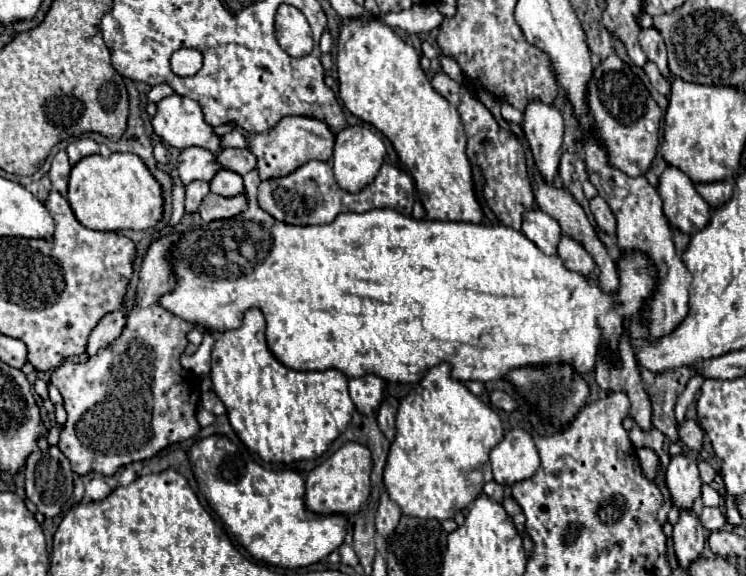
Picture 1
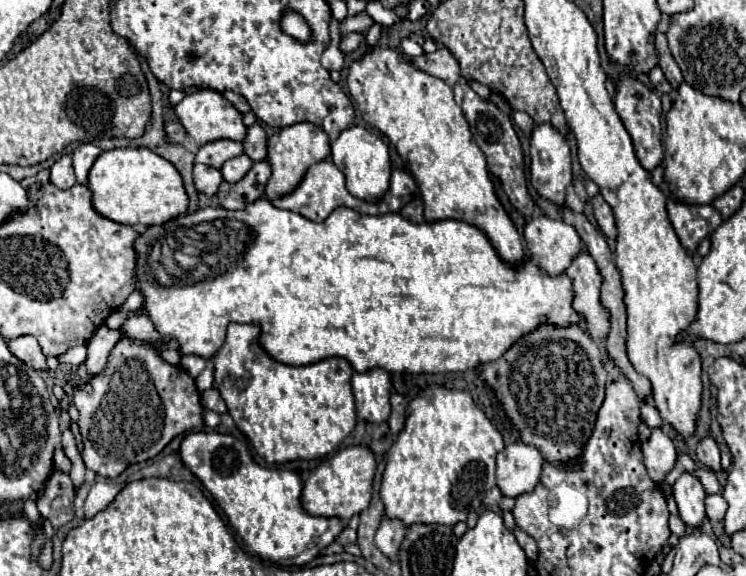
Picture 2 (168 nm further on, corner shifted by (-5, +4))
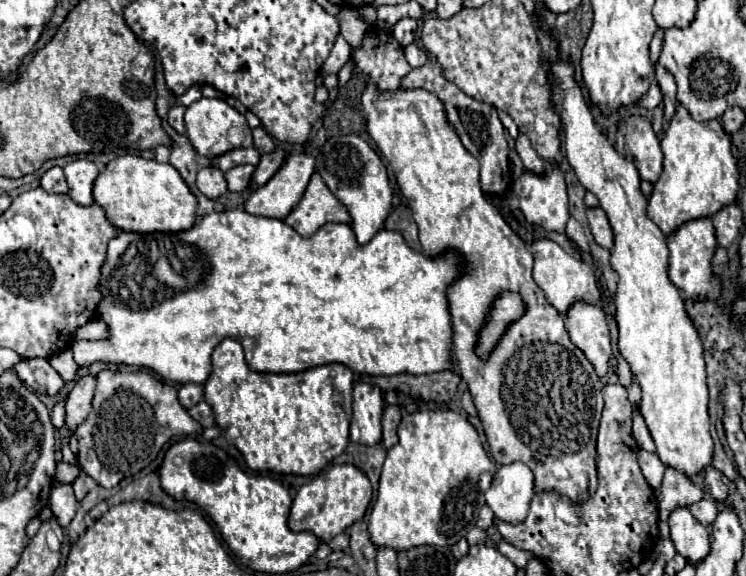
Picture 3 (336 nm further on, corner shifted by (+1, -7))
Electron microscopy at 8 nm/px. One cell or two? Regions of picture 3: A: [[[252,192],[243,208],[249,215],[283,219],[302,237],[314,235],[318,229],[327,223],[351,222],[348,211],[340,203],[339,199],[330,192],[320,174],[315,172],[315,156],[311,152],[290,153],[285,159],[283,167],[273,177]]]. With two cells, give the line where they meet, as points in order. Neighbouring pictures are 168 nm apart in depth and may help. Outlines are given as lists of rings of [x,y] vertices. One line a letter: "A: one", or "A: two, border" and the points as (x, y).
A: two, border (315, 172), (309, 178), (299, 201), (284, 219)

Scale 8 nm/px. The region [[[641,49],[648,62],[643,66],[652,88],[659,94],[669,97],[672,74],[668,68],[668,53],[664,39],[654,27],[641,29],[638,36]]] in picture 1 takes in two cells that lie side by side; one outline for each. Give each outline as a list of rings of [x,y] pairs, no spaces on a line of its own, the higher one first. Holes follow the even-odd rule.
[[[654,27],[641,29],[638,39],[647,60],[657,65],[659,73],[665,79],[671,80],[672,74],[668,68],[668,53],[661,34]]]
[[[648,61],[645,66],[643,66],[643,71],[647,74],[649,82],[652,88],[657,90],[659,94],[669,97],[671,91],[671,80],[665,79],[662,74],[659,73],[659,69],[654,62]]]

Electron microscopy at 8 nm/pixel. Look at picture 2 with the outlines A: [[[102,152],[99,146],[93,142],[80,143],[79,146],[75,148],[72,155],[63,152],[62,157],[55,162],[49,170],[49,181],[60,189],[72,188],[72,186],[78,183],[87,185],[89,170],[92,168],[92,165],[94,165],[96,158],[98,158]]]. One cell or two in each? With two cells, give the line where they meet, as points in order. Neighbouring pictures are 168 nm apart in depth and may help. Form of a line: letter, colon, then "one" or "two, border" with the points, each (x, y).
A: two, border (72, 154), (73, 172), (78, 182)

